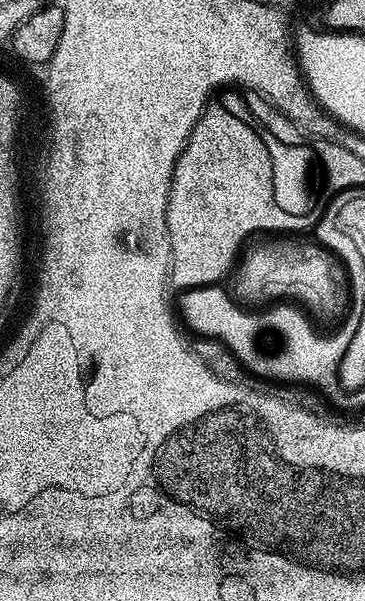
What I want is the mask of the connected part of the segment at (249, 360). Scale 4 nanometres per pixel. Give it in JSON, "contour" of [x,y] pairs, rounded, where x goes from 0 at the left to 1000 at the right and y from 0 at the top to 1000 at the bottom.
{"contour":[[[570,474],[512,481],[496,491],[499,526],[534,557],[548,546],[570,546],[570,532],[614,532],[614,526],[636,526],[636,539],[614,546],[614,559],[595,566],[608,567],[655,596],[688,624],[696,621],[773,636],[849,639],[882,659],[896,652],[921,652],[921,632],[910,632],[910,606],[932,599],[932,586],[942,586],[942,566],[953,566],[953,552],[937,552],[918,562],[882,562],[811,519],[767,512],[732,522],[734,552],[745,552],[745,559],[647,559],[647,526],[668,526],[674,519],[627,484],[622,489],[611,479],[605,474]]]}

